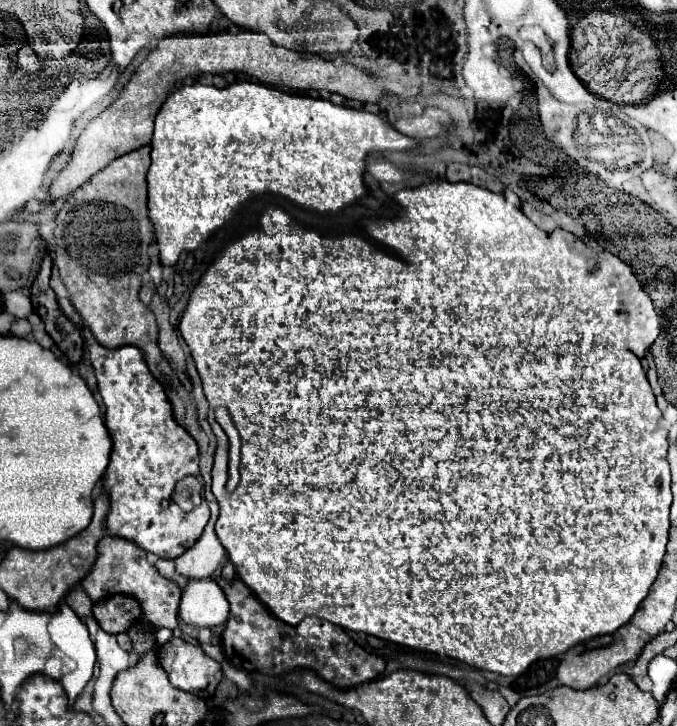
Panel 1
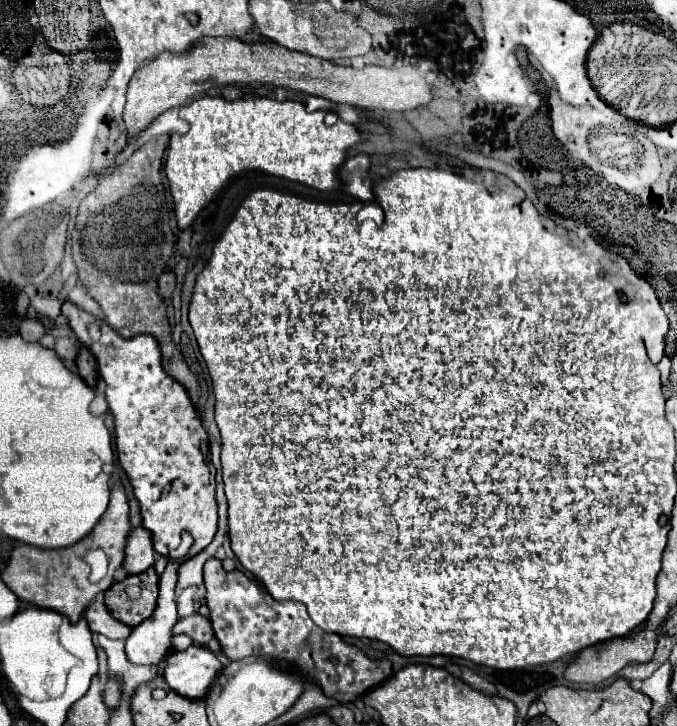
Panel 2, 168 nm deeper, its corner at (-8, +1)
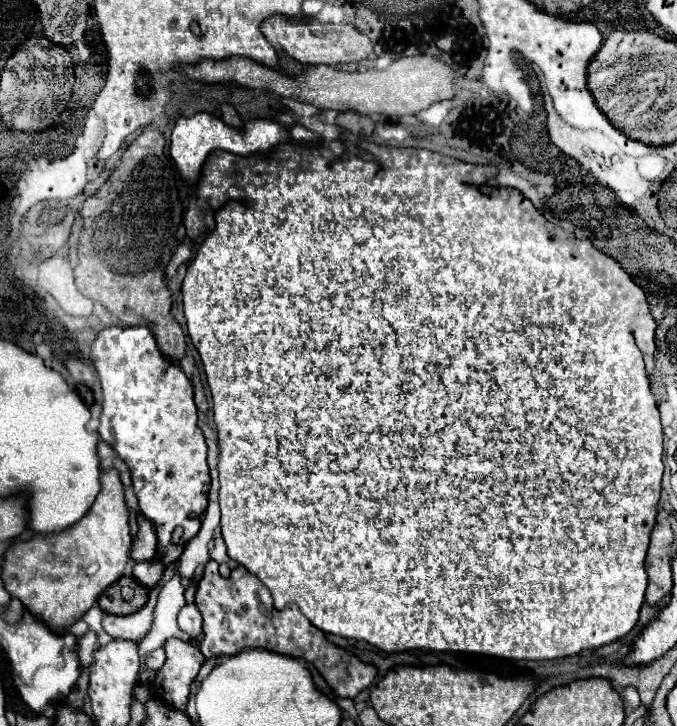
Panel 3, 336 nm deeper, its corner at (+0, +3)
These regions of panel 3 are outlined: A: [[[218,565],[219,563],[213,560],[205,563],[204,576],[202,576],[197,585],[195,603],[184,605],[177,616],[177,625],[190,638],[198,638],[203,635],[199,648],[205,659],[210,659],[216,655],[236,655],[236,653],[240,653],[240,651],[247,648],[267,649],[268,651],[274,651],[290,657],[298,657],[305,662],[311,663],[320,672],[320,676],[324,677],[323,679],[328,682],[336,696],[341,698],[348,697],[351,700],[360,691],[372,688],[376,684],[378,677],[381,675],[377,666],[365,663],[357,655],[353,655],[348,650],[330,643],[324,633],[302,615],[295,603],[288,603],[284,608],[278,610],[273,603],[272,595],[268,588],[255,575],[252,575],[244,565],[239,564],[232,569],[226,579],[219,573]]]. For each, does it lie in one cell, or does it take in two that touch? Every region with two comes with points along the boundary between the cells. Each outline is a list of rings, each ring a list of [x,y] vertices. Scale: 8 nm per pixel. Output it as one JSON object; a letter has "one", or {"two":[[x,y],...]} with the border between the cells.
{"A":{"two":[[195,603],[202,617],[203,634]]}}

